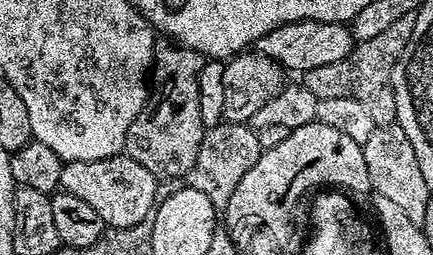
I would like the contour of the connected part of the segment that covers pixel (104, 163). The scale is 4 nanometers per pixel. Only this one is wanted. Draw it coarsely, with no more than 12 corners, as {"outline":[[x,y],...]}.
{"outline":[[119,154],[65,161],[58,188],[107,229],[136,226],[156,208],[159,181]]}

